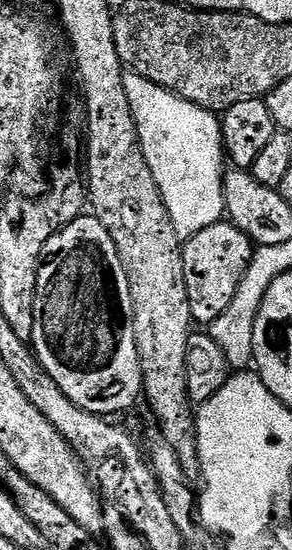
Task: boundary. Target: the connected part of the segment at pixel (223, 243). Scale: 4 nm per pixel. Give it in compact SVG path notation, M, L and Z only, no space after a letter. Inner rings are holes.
M229 221L208 225L208 229L200 229L200 233L183 242L184 285L188 289L190 318L195 324L214 323L222 319L224 309L228 309L228 305L232 305L232 297L236 297L236 289L255 250L255 243L245 231Z

